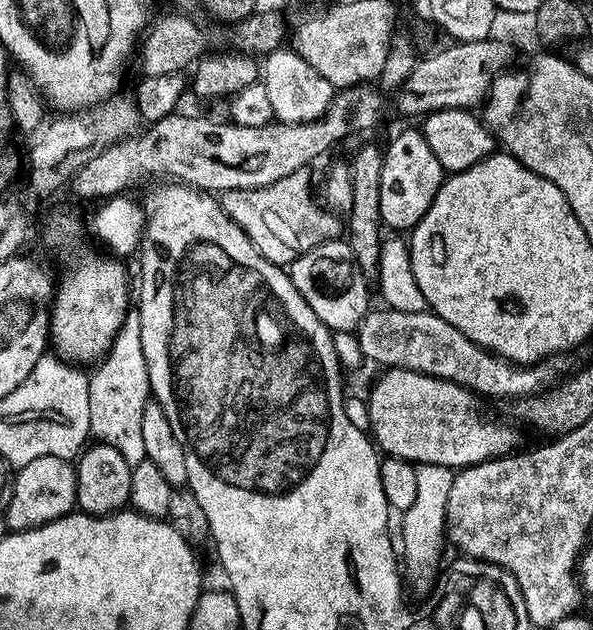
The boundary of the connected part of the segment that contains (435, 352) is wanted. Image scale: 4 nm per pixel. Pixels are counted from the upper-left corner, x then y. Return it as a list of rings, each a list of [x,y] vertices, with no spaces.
[[[370,308],[355,330],[355,340],[361,349],[362,358],[366,362],[374,361],[380,367],[410,369],[423,375],[447,379],[471,390],[474,395],[482,398],[498,397],[506,403],[512,403],[519,397],[533,397],[542,393],[556,385],[571,369],[570,358],[563,353],[536,361],[534,365],[516,365],[506,357],[499,357],[481,345],[476,345],[467,339],[467,335],[463,335],[463,331],[451,327],[451,323],[432,311],[412,313],[402,309],[380,308]]]

